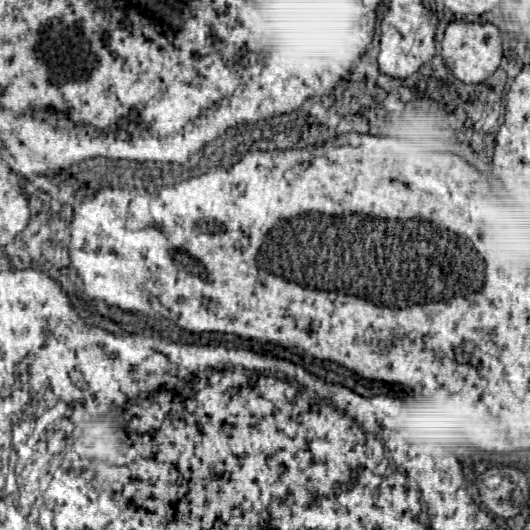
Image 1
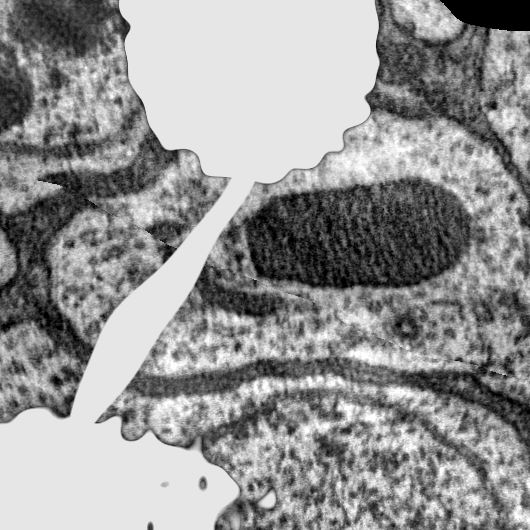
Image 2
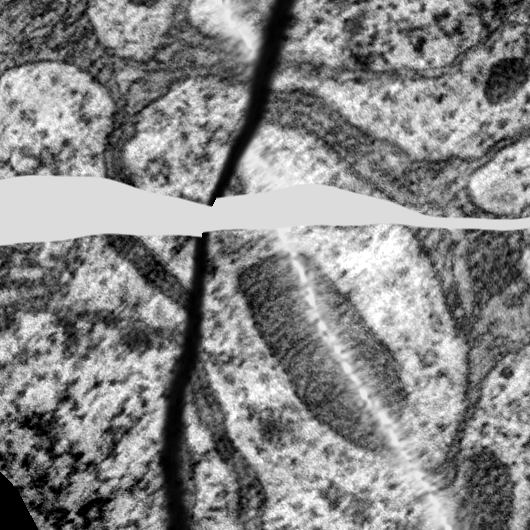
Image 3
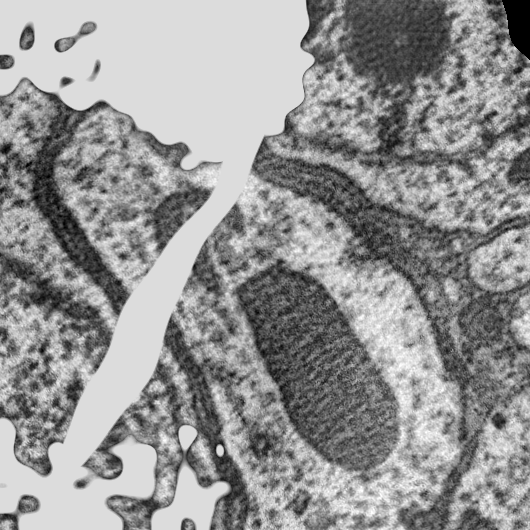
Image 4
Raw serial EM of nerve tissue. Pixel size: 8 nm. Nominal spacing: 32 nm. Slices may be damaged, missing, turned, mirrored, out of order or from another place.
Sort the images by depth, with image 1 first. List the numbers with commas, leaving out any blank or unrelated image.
1, 3, 4, 2

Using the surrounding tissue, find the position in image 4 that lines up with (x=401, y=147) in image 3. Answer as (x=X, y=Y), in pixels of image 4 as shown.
(x=414, y=221)

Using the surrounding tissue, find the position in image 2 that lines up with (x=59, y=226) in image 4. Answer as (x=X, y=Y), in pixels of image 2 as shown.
(x=189, y=385)

